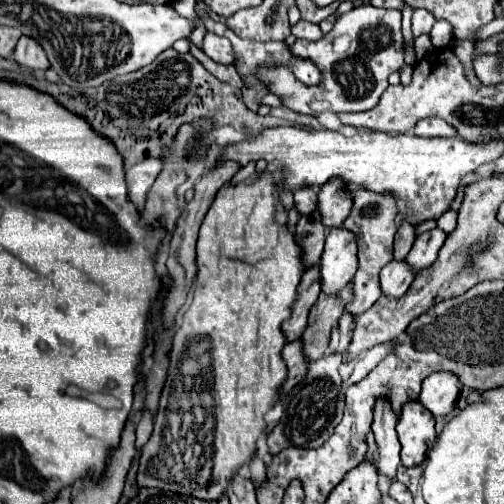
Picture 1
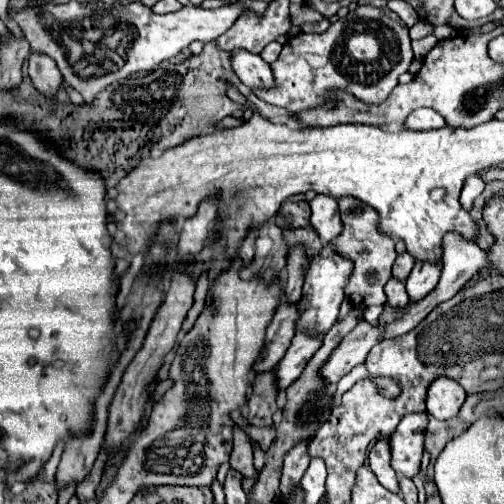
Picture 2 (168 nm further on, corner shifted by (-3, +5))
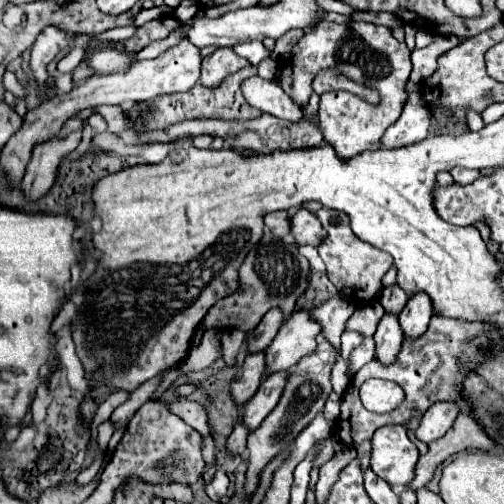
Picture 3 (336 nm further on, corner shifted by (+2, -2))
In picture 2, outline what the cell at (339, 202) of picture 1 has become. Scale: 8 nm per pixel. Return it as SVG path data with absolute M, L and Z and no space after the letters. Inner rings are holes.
M317 194L313 200L309 200L311 206L311 228L317 232L317 236L323 242L333 240L341 232L341 218L339 218L339 208L337 200L331 196Z

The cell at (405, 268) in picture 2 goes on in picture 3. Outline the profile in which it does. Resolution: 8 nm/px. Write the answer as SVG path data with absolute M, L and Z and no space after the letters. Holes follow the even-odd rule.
M390 285L390 287L384 287L382 291L382 297L380 297L380 303L386 311L402 311L402 307L406 305L408 301L408 295L406 291L402 291L402 287L398 285Z

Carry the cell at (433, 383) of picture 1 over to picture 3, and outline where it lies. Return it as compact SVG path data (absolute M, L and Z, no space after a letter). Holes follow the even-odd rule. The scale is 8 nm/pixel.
M454 401L432 403L420 421L416 437L424 443L430 443L430 441L444 437L446 431L452 427L454 419L458 417L458 413L460 413L460 407Z

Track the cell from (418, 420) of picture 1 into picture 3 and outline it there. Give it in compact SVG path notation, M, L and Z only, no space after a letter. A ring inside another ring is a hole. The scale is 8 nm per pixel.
M386 425L382 429L378 429L372 437L372 459L370 459L370 467L372 471L382 477L384 481L388 481L392 487L408 487L414 479L414 471L416 471L416 461L418 461L418 449L416 445L408 439L406 427L404 425Z

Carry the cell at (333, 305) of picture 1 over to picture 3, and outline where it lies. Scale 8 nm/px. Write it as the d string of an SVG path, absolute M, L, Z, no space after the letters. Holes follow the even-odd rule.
M286 371L272 373L262 381L258 393L244 405L244 423L250 431L256 429L278 405L278 399L282 397L282 391L286 387L286 379L288 379Z

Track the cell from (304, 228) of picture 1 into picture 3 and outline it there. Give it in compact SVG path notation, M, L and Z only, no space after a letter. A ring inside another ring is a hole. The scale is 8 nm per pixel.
M280 307L270 309L270 311L262 317L262 321L258 323L256 331L250 335L250 339L248 339L248 351L250 351L250 353L264 351L264 349L272 343L272 339L276 337L276 333L278 333L278 329L280 329L282 323L284 323L284 313L282 313L282 309L280 309Z

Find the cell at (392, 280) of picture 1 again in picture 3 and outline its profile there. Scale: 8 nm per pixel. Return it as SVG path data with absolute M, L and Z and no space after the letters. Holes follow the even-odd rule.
M386 313L380 323L378 329L374 333L374 339L378 343L378 355L376 359L380 359L382 363L392 363L394 355L398 355L398 347L404 339L402 327L398 323L398 315L396 313Z

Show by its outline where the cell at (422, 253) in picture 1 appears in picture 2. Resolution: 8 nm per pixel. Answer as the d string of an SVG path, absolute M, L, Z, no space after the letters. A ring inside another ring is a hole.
M415 264L409 278L407 278L407 294L411 302L423 300L439 282L441 264Z

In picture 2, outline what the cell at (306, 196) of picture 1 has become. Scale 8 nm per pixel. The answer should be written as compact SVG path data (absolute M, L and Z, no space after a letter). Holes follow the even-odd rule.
M287 200L277 214L277 222L285 228L305 228L309 224L309 204L307 202L291 202Z

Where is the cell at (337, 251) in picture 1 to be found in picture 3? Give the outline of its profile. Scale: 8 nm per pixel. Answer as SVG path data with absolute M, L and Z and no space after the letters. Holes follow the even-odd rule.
M296 309L284 321L278 335L266 349L266 375L290 369L294 363L298 363L298 359L310 355L320 333L322 327L310 317L310 309Z

